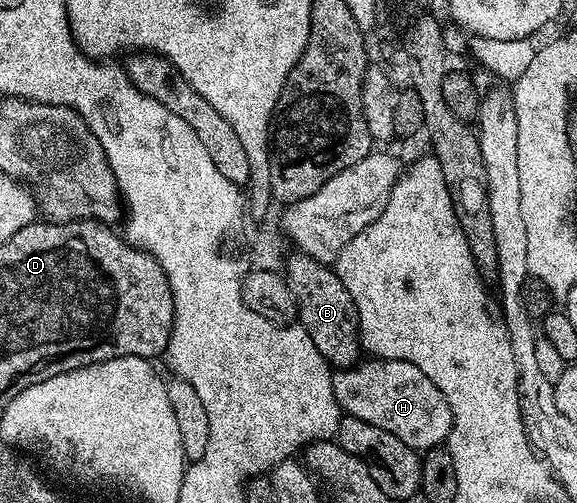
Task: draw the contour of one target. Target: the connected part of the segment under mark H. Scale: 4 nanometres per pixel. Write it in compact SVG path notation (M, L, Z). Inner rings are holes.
M365 359L347 369L336 370L331 377L332 385L338 410L345 409L341 411L355 419L363 419L363 423L371 423L371 427L383 427L383 431L391 431L391 435L395 435L395 439L403 439L407 447L424 451L438 448L442 443L448 442L451 428L449 410L444 400L439 399L437 388L429 384L427 375L423 375L423 371L415 367L415 363Z

